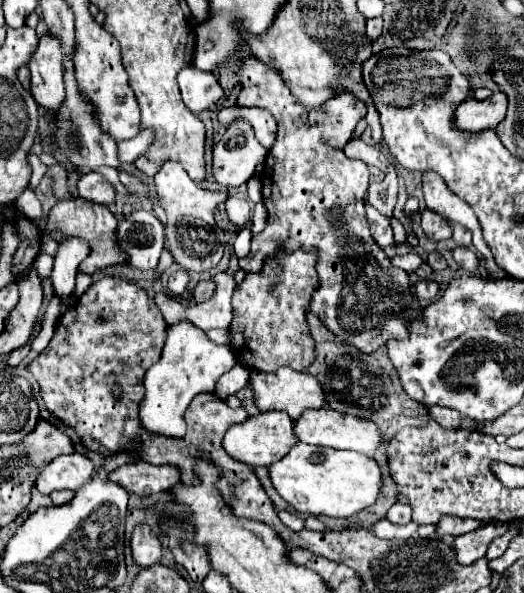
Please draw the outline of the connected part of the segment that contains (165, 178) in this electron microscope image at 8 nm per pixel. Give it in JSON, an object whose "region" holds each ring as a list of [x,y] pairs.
{"region":[[[174,161],[162,165],[162,169],[154,175],[154,185],[158,205],[166,211],[166,247],[172,253],[174,261],[182,269],[194,273],[214,269],[220,263],[226,245],[226,235],[218,227],[214,211],[222,201],[226,201],[226,195],[202,189]]]}

